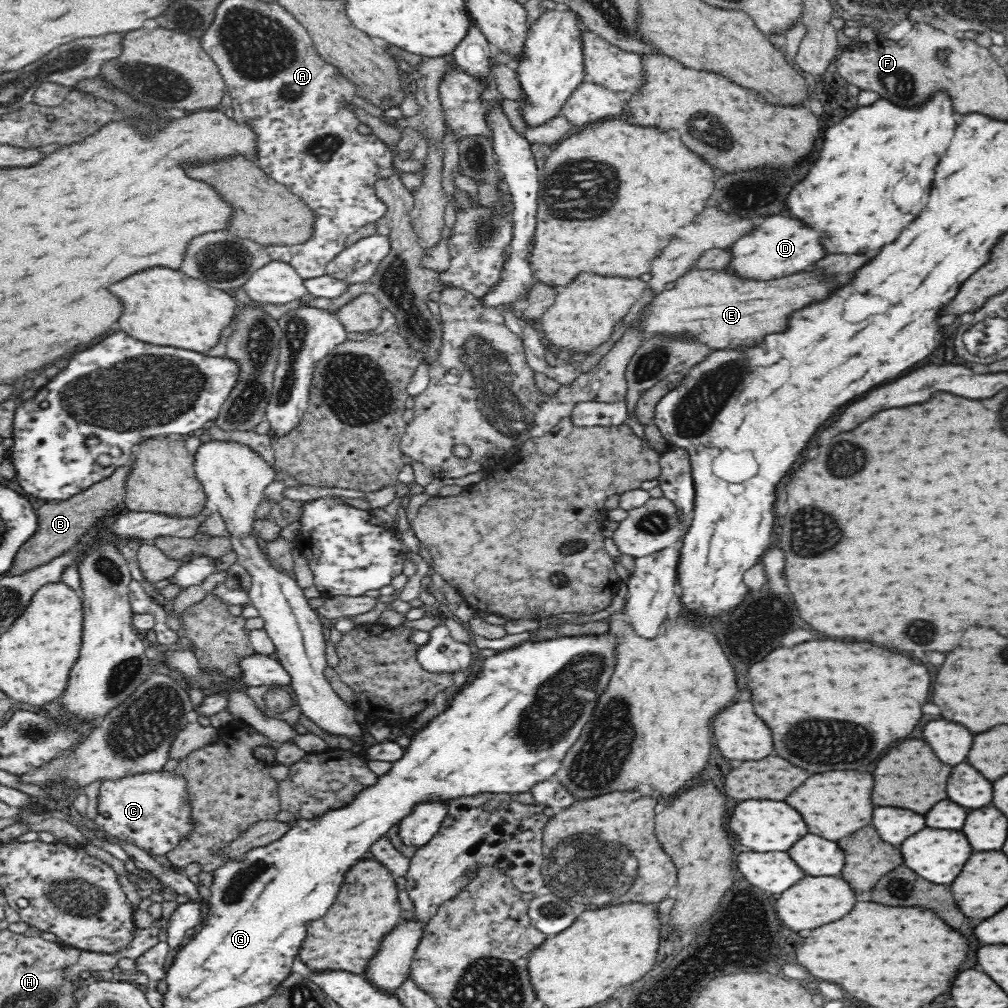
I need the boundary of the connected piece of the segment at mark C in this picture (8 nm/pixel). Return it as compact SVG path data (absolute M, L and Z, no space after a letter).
M158 771L125 776L115 781L104 781L99 789L98 815L93 818L93 822L98 826L99 831L131 842L153 857L163 858L180 842L180 838L184 838L192 830L190 799L188 799L188 793L186 793L186 781L184 781L184 777L178 777L174 772Z

